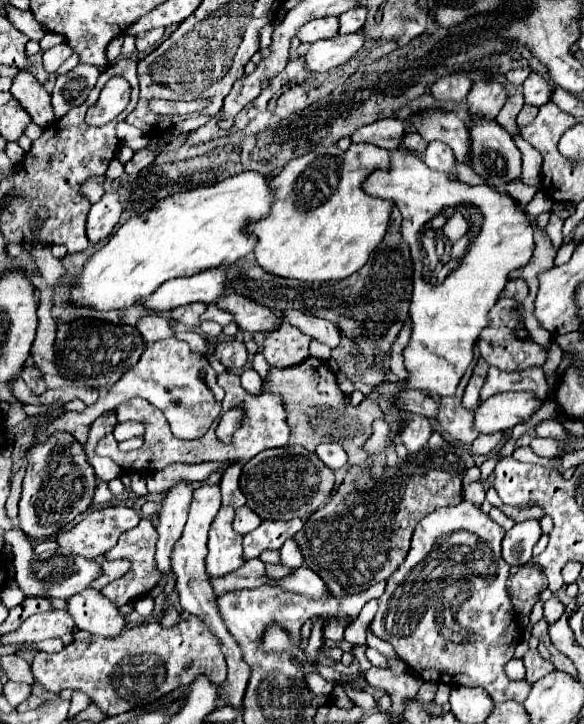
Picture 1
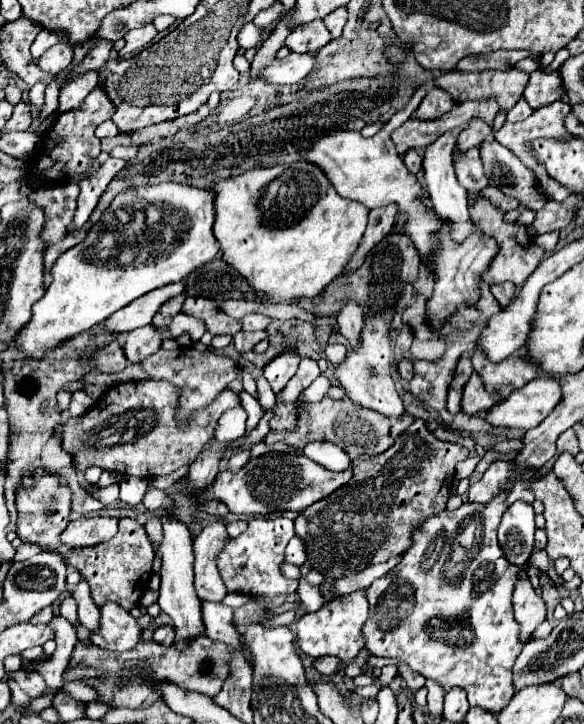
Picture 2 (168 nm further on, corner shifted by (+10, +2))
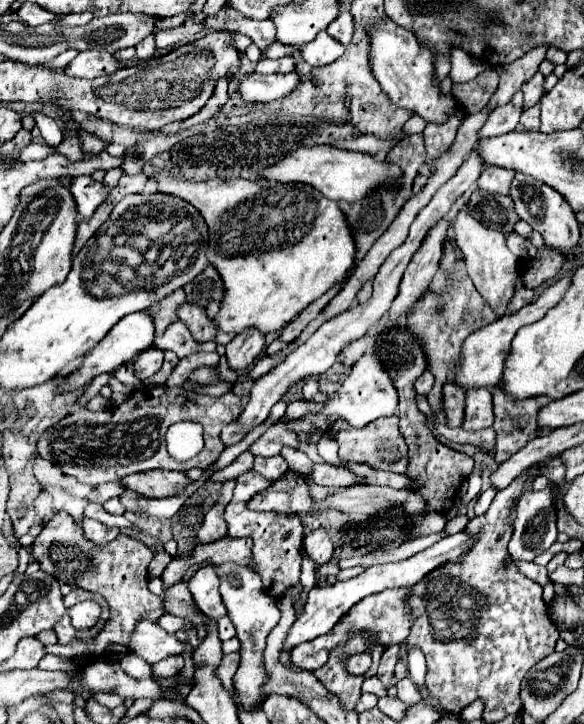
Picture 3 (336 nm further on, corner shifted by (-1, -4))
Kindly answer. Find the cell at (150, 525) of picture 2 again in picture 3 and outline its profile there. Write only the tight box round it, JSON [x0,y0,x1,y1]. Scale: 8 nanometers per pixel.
[165,582,207,638]

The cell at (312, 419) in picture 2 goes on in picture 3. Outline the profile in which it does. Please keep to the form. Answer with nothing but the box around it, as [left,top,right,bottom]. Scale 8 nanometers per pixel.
[329,416,409,474]

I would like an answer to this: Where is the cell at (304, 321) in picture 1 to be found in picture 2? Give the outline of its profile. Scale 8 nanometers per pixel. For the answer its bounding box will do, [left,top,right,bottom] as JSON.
[242,314,270,330]

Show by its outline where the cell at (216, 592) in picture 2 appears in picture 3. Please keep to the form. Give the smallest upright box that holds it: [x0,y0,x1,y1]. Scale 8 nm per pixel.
[189,566,227,620]

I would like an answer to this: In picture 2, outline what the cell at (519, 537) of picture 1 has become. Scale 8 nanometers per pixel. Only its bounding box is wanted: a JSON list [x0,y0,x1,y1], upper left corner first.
[498,502,534,566]

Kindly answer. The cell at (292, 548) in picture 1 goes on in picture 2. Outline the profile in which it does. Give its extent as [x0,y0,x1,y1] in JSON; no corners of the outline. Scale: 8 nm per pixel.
[284,538,306,566]

